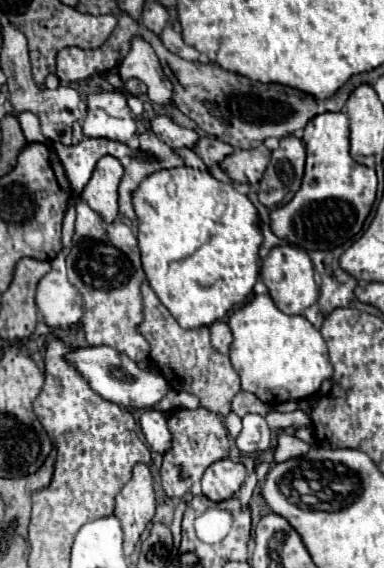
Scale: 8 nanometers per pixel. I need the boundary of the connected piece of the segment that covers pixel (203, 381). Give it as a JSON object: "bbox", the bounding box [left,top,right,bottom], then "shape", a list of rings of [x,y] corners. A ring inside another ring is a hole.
{"bbox":[137,282,241,416],"shape":[[[147,282],[141,284],[141,296],[143,296],[143,322],[137,326],[145,340],[149,342],[149,360],[159,366],[159,374],[169,382],[171,388],[181,388],[183,392],[189,392],[199,398],[201,408],[227,416],[231,410],[233,396],[241,390],[239,388],[239,376],[233,370],[229,356],[213,350],[209,340],[209,328],[193,328],[185,330],[177,324],[177,320],[169,314],[169,310],[159,302],[155,292],[149,288]]]}

